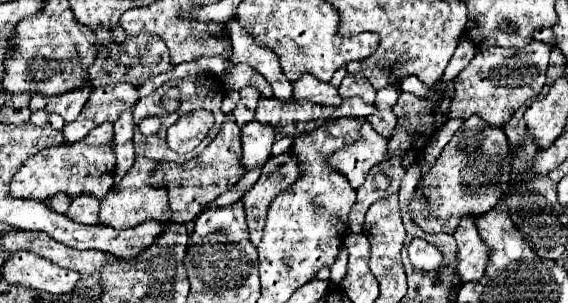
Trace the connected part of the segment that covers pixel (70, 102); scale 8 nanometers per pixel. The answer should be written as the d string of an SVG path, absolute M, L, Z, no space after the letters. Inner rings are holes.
M86 83L74 91L68 91L66 95L50 95L50 99L46 99L46 95L32 95L30 99L30 109L46 109L48 113L60 113L64 117L64 121L74 121L80 115L80 109L84 107L84 103L90 97L92 87Z

